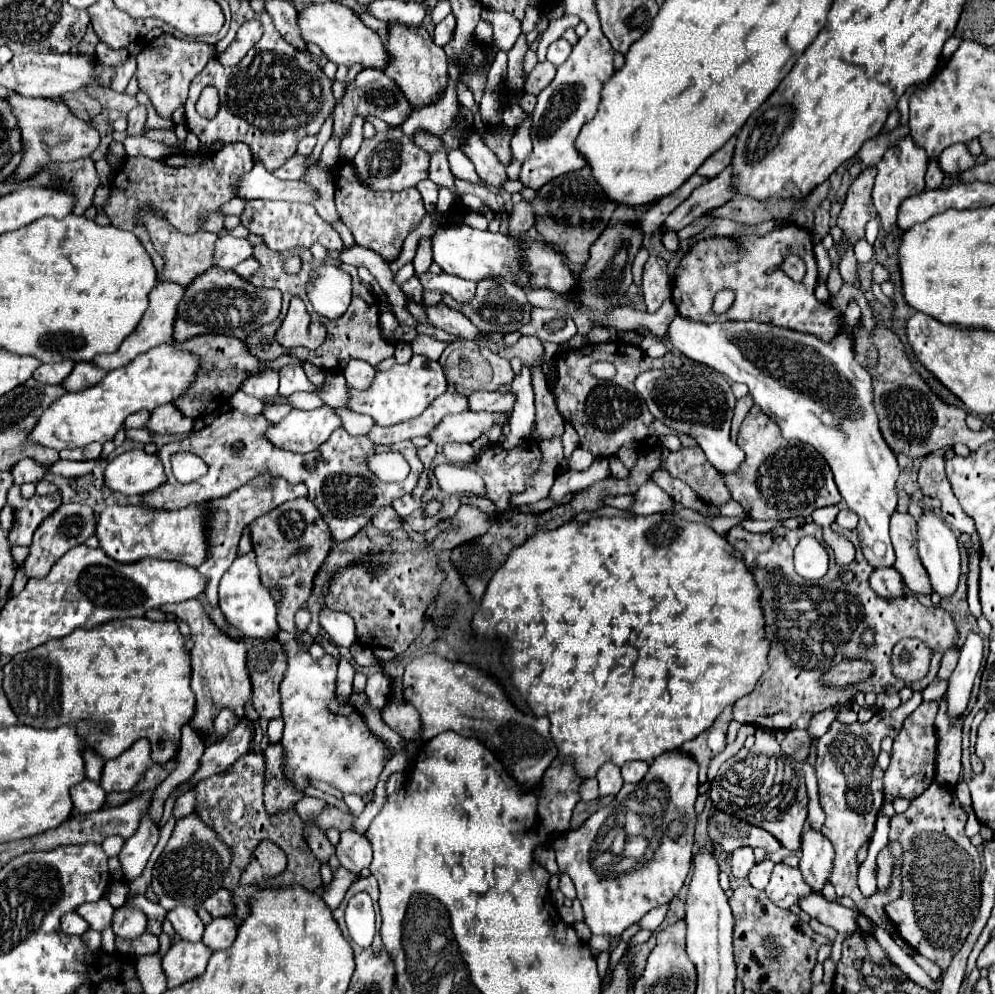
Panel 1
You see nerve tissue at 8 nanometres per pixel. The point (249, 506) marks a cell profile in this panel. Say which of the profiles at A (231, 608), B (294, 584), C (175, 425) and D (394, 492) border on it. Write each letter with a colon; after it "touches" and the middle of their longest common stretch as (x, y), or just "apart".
A: touches (220, 579)
B: touches (274, 508)
C: apart
D: touches (270, 478)

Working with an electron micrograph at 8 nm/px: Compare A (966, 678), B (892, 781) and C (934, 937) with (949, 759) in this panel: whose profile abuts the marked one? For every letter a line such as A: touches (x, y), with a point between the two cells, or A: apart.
A: touches (947, 712)
B: touches (937, 740)
C: touches (942, 783)

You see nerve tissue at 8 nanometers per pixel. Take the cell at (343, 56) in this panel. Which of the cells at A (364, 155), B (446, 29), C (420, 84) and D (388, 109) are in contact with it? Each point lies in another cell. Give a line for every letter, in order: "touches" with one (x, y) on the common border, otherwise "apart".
A: apart
B: apart
C: touches (389, 57)
D: touches (374, 68)

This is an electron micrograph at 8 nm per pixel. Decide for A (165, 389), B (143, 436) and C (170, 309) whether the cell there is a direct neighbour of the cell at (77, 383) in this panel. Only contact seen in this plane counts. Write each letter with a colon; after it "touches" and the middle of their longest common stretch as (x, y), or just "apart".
A: touches (89, 386)
B: apart
C: touches (99, 366)

